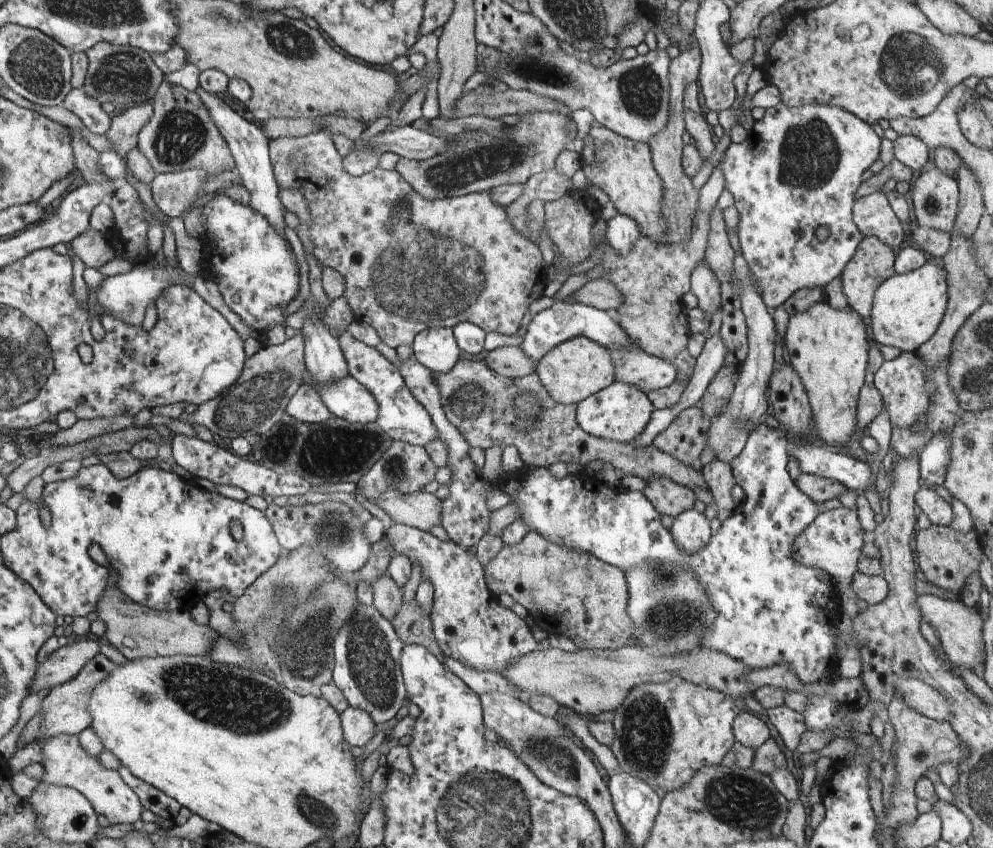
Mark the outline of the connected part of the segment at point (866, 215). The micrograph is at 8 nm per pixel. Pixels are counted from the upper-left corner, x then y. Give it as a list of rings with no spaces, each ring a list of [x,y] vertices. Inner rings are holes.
[[[876,191],[858,198],[852,206],[854,224],[864,237],[876,237],[880,242],[896,248],[902,244],[906,232],[903,222],[896,216],[886,195]]]

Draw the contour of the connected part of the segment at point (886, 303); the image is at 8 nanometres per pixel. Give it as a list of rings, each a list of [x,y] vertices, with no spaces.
[[[927,262],[908,274],[895,273],[874,293],[871,316],[868,320],[872,341],[899,348],[903,353],[917,351],[928,342],[944,316],[948,306],[947,271],[943,265]]]

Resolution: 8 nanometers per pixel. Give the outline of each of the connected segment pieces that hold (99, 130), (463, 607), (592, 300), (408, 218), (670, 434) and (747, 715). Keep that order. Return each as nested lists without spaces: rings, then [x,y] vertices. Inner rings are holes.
[[[72,88],[63,106],[74,112],[93,134],[104,135],[111,125],[111,114],[106,113],[98,100],[90,98],[81,89]]]
[[[394,523],[383,541],[390,546],[390,558],[407,556],[420,566],[422,579],[432,584],[431,623],[436,642],[446,657],[455,658],[474,670],[501,673],[518,656],[538,650],[526,622],[512,609],[502,608],[490,594],[487,580],[484,580],[484,568],[474,554],[455,542],[444,542],[429,532],[404,524]]]
[[[603,277],[588,281],[572,295],[575,302],[584,303],[611,313],[619,307],[620,303],[618,288]]]
[[[312,132],[301,137],[278,137],[269,140],[270,160],[274,167],[274,176],[279,188],[300,190],[308,202],[308,212],[312,216],[312,228],[310,238],[314,242],[313,254],[321,268],[333,268],[339,272],[346,284],[344,296],[348,300],[356,321],[362,321],[375,327],[380,340],[388,344],[390,348],[398,346],[412,346],[418,334],[424,330],[432,330],[438,327],[453,327],[461,321],[468,321],[482,327],[485,332],[498,332],[499,334],[516,335],[520,325],[528,319],[529,306],[543,296],[544,288],[548,286],[545,266],[542,260],[542,252],[538,245],[528,238],[524,238],[518,230],[514,230],[512,222],[508,220],[508,212],[505,206],[500,206],[488,191],[472,193],[455,199],[430,200],[422,198],[414,191],[414,182],[406,182],[404,178],[394,170],[386,170],[376,166],[370,172],[355,177],[344,170],[343,158],[337,152],[333,137],[326,136],[324,132]]]
[[[699,406],[687,408],[668,424],[666,430],[655,436],[653,445],[681,463],[702,471],[700,454],[706,446],[710,424],[711,420],[700,412]]]
[[[744,709],[734,721],[734,736],[738,742],[751,749],[758,748],[770,738],[767,720],[758,714]]]

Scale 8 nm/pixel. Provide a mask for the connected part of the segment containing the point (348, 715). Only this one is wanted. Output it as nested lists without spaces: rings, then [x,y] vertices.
[[[352,706],[340,714],[342,727],[345,728],[346,742],[349,742],[350,746],[366,746],[375,735],[376,723],[370,718],[370,714]]]

